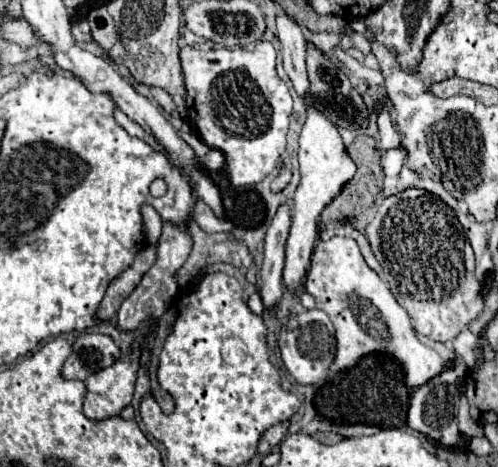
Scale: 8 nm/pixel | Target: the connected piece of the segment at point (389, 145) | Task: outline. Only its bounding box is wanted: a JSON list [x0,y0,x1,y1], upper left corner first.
[378,113,400,149]

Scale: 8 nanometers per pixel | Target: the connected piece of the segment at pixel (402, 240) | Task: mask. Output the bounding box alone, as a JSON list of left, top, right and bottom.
[366,187,482,341]

